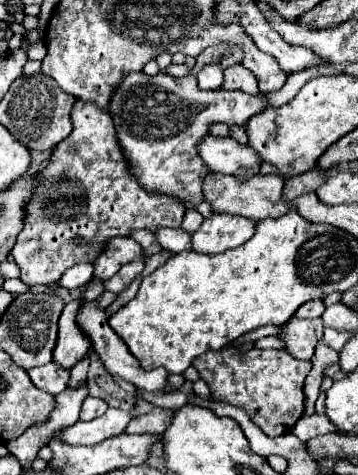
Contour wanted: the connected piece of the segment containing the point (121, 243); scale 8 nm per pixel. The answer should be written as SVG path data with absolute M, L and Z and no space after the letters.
M111 238L111 242L107 244L107 250L103 250L103 254L99 254L99 258L95 258L93 262L93 268L95 268L93 278L107 280L115 276L121 270L121 266L137 258L147 258L147 256L133 238Z

